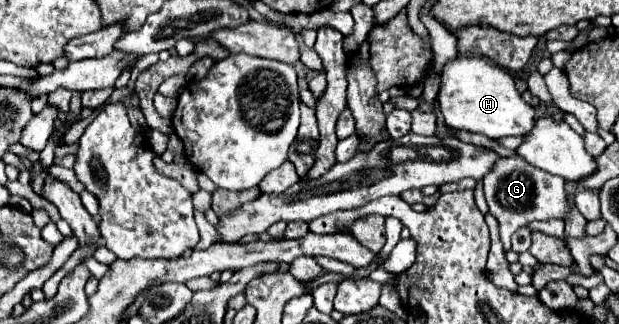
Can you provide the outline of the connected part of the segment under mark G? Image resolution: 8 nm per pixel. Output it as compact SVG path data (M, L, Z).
M518 156L500 158L500 162L496 162L494 170L484 176L484 196L490 206L490 212L500 222L500 240L506 252L512 250L510 238L520 226L526 226L532 220L552 220L552 218L566 220L568 218L570 202L564 186L566 186L564 178L548 174L546 170L540 170Z

